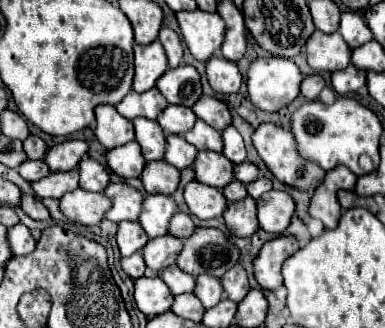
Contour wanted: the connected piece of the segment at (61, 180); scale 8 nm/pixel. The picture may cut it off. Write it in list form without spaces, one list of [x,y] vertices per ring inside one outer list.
[[[77,170],[49,174],[43,180],[31,182],[31,190],[37,198],[61,198],[65,192],[75,190],[77,186],[79,186],[79,172]]]

